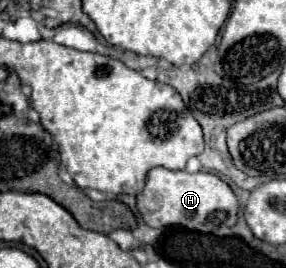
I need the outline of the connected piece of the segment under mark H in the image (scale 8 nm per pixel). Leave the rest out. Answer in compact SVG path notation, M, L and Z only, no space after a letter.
M153 168L143 192L137 196L137 208L145 222L153 228L179 224L189 230L209 234L219 226L233 226L237 222L239 202L231 186L211 172L189 174L185 170L173 172L167 168Z

